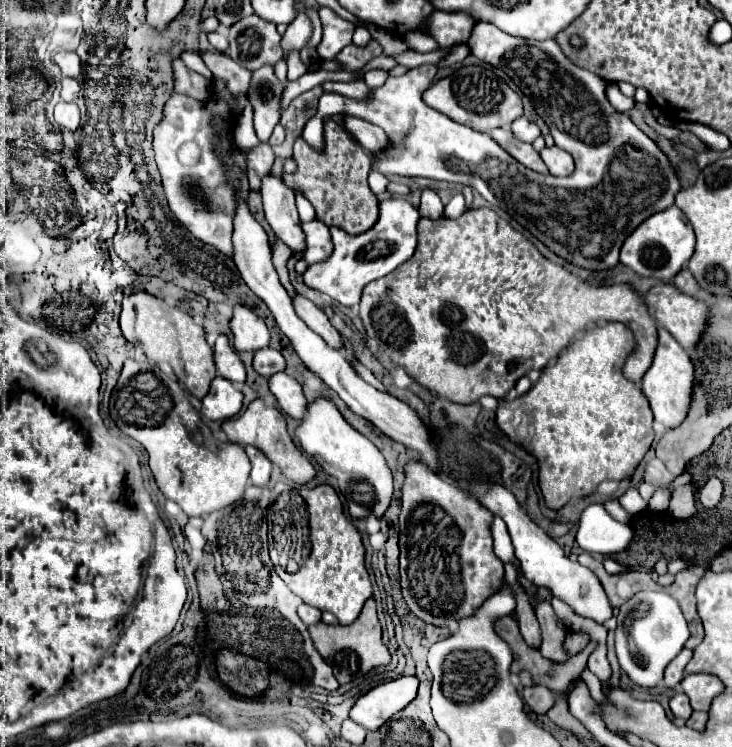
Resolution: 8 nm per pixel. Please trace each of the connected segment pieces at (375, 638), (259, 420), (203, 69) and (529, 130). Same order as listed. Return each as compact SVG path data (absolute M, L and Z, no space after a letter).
M369 598L365 602L359 618L353 624L349 624L349 626L341 626L341 624L329 626L325 622L319 622L319 624L309 626L309 634L313 638L315 650L333 668L333 674L339 680L339 684L347 684L349 680L353 680L353 676L367 674L371 668L385 666L391 660L389 650L381 642L381 626L379 626L379 620L377 620L373 598Z
M253 400L249 404L249 408L245 410L245 414L241 414L239 418L229 418L221 424L221 430L227 434L227 438L233 443L255 446L259 448L275 466L281 468L281 472L295 484L307 484L309 480L313 480L315 476L315 468L311 466L311 462L297 450L297 446L293 444L287 426L285 426L285 416L281 410L267 406L263 400Z
M185 52L181 60L185 62L185 66L187 66L189 70L193 70L193 72L201 74L203 78L207 78L207 80L211 80L211 78L213 78L213 74L209 72L209 68L205 66L205 62L203 62L203 58L201 58L199 54L195 54L195 52Z
M527 118L515 120L515 122L511 124L511 132L513 132L513 136L517 136L517 140L529 142L529 144L539 136L539 128L537 128L533 122L529 122Z

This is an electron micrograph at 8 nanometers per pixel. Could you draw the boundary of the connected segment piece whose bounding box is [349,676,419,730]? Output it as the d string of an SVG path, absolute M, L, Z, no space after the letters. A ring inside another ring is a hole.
M401 676L379 684L355 702L349 718L361 724L365 730L377 730L415 698L417 684L419 680L415 676Z

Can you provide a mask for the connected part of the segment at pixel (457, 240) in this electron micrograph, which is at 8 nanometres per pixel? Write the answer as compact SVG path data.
M475 208L475 210L465 210L459 218L451 220L451 218L437 218L437 220L431 220L431 218L421 218L419 220L419 230L417 230L417 246L415 248L415 254L411 256L411 260L407 260L405 264L401 264L397 270L389 272L389 276L383 276L375 282L369 282L365 288L363 288L363 296L361 296L361 312L359 312L361 320L363 320L363 326L365 326L365 332L369 338L377 340L379 344L379 352L387 354L391 358L391 362L399 368L403 368L413 380L417 380L421 386L425 386L427 390L431 390L433 394L441 396L441 398L447 398L451 402L457 402L457 404L471 404L471 402L477 402L483 394L489 394L489 396L495 396L497 400L499 398L505 398L505 394L515 386L515 382L525 376L529 370L541 370L549 364L551 358L555 358L559 354L559 350L563 350L571 336L577 334L579 330L583 330L587 324L591 322L621 322L625 326L629 326L633 330L633 336L635 336L635 342L637 342L637 348L633 350L633 354L627 358L625 366L623 366L623 374L627 380L635 382L639 386L645 370L649 368L651 360L653 360L653 352L655 352L655 346L657 346L657 326L655 326L655 320L649 316L645 304L641 302L641 298L631 290L631 286L625 286L625 284L617 284L617 286L587 286L583 284L579 278L575 278L571 272L567 272L565 268L557 266L557 264L551 264L549 260L545 260L539 250L535 248L533 242L529 242L521 232L513 230L509 226L507 220L499 218L495 210L491 208Z

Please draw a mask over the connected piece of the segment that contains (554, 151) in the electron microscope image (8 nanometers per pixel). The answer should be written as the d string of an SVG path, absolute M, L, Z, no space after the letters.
M551 146L551 148L543 148L541 150L541 158L545 162L545 166L549 168L549 172L553 176L569 176L575 168L575 162L571 158L571 154L567 154L565 150Z

